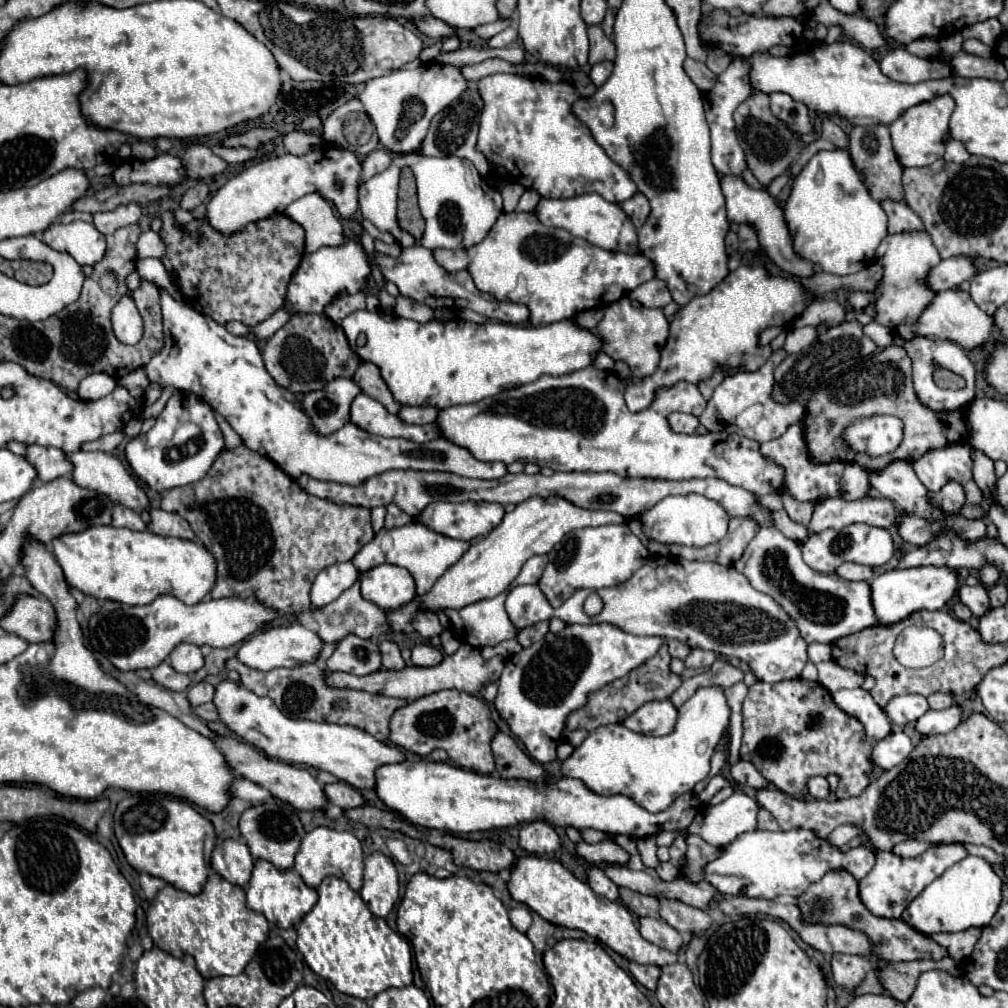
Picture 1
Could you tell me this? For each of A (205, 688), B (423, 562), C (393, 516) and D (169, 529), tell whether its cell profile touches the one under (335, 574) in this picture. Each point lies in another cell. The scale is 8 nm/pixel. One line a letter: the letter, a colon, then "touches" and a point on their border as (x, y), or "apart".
A: apart
B: touches (354, 566)
C: apart
D: apart

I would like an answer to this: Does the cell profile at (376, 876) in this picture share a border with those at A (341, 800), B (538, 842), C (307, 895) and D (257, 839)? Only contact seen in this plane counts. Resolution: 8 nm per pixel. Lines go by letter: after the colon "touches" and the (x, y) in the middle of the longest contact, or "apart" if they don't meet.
A: apart
B: apart
C: apart
D: apart

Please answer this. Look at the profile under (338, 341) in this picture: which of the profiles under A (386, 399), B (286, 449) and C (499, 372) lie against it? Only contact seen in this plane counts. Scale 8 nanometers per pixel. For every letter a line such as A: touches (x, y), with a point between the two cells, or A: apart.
A: touches (357, 369)
B: touches (273, 378)
C: touches (349, 344)

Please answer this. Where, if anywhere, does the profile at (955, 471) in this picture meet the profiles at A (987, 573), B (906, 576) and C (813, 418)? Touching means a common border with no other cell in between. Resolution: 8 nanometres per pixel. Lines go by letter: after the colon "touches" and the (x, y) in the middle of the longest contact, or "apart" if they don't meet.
A: apart
B: apart
C: touches (939, 448)

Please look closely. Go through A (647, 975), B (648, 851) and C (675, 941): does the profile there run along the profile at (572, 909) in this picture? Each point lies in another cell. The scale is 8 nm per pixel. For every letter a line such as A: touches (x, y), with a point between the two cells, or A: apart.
A: touches (645, 964)
B: apart
C: touches (653, 942)

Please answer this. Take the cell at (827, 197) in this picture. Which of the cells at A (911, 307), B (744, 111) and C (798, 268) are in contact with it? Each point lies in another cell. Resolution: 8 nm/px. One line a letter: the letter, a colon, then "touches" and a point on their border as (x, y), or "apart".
A: touches (878, 246)
B: touches (813, 156)
C: touches (792, 239)

